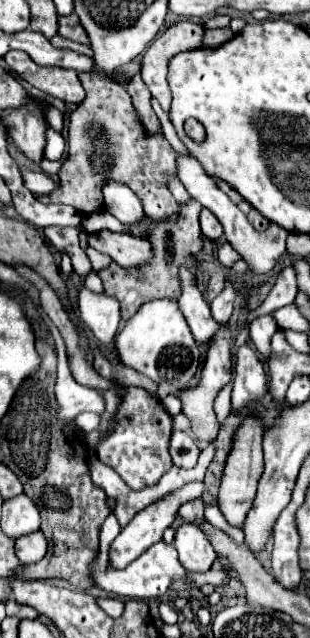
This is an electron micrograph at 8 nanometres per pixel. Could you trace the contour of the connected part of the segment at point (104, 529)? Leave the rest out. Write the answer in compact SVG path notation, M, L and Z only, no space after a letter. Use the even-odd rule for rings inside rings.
M109 499L109 507L111 507L111 515L101 526L99 553L97 553L97 561L95 561L95 567L93 567L93 581L95 581L97 587L103 587L105 591L111 591L111 593L117 593L117 595L123 595L123 597L129 597L129 599L149 601L149 599L159 599L161 595L165 595L173 581L181 581L181 579L187 577L187 569L179 563L175 547L165 543L165 541L159 541L153 547L149 547L139 559L129 563L125 569L121 569L121 571L113 569L111 563L109 563L108 552L112 541L121 531L121 527L113 512L115 508L114 499Z

